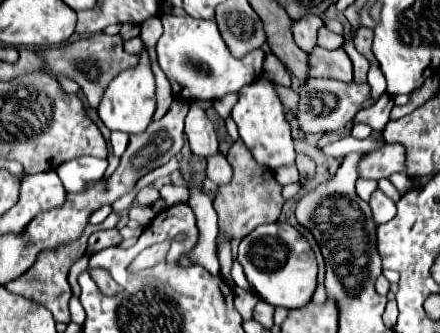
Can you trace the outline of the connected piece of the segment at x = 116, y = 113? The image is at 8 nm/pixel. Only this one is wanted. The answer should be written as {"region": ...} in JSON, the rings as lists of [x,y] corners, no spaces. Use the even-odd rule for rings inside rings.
{"region":[[[146,46],[140,52],[140,62],[132,68],[122,70],[106,88],[100,104],[98,104],[98,116],[110,130],[120,130],[126,134],[138,134],[144,132],[146,126],[152,122],[152,114],[156,110],[156,94],[154,94],[154,74],[150,70],[150,60]]]}

